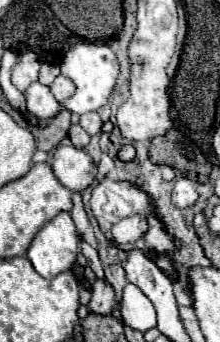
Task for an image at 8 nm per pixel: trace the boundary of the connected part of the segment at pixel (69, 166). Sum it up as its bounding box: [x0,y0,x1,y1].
[53,145,97,191]

